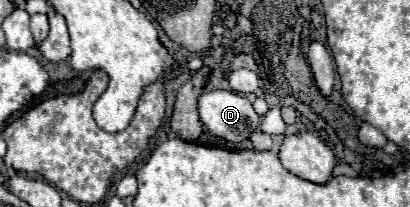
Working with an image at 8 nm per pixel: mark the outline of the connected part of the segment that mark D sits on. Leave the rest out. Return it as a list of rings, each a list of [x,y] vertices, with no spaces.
[[[227,90],[203,92],[199,98],[199,116],[211,134],[227,142],[247,140],[261,124],[261,116],[253,110],[251,102]]]

